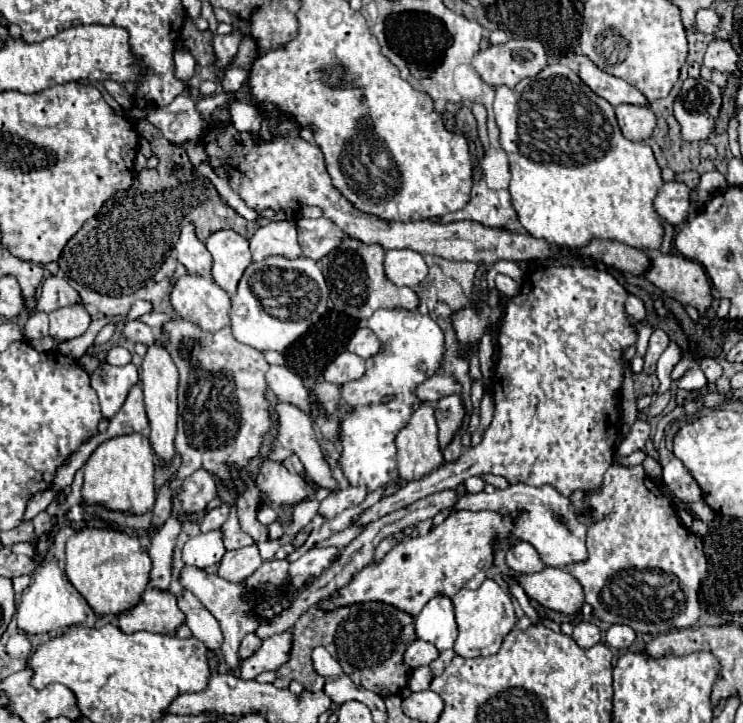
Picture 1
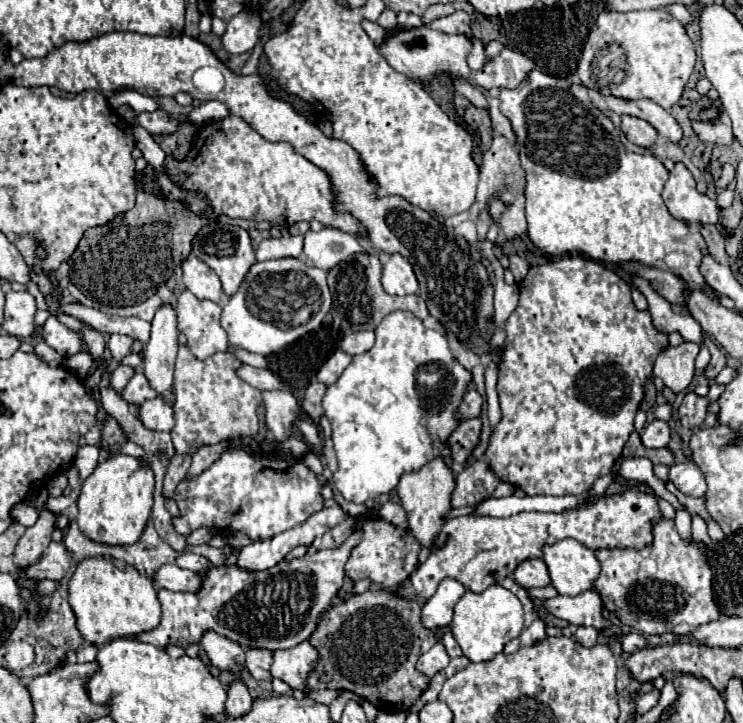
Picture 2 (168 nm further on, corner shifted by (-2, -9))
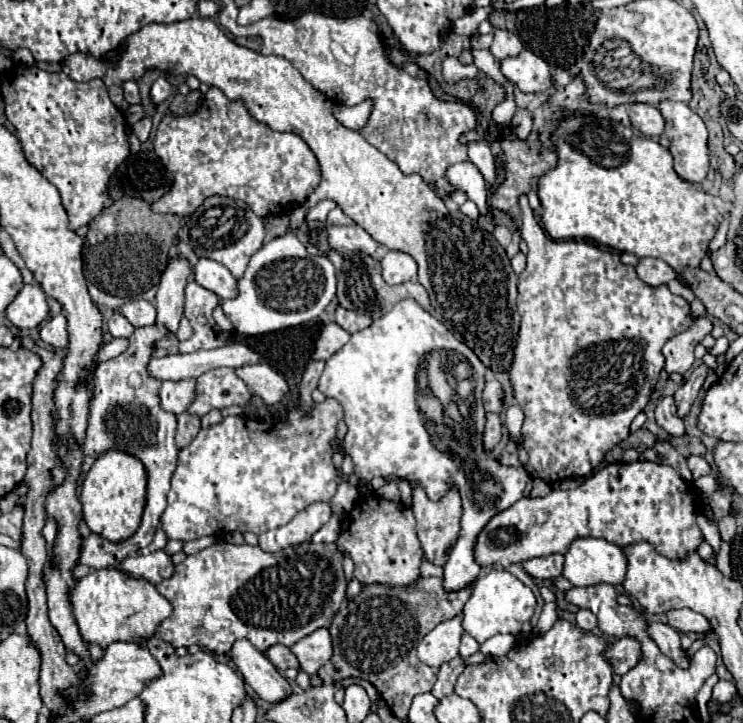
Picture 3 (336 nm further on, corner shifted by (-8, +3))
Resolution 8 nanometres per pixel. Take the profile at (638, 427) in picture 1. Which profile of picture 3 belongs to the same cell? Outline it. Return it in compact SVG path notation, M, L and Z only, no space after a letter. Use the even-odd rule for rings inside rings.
M664 396L656 406L656 424L666 430L670 436L682 436L684 424L682 418L676 414L676 404L672 396Z

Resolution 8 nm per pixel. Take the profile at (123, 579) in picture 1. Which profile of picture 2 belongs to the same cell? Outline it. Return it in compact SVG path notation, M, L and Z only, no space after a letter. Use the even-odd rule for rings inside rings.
M86 558L78 564L70 584L68 584L68 592L70 592L70 606L76 614L76 628L80 630L82 638L90 644L106 644L110 640L116 638L134 638L142 632L154 630L160 624L162 612L160 612L160 602L156 598L156 590L152 586L152 580L142 576L136 568L128 566L126 570L118 570L110 558Z

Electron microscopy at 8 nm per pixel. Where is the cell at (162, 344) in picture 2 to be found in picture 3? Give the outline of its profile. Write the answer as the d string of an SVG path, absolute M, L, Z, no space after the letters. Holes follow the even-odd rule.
M182 258L170 260L156 292L156 324L164 326L168 334L178 332L178 324L182 320L184 310L184 288L190 276L190 264Z

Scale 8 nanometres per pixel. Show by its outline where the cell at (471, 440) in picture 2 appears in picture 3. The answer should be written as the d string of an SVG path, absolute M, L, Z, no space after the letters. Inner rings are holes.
M488 412L486 414L486 428L484 428L484 448L492 450L502 438L502 420L498 414Z

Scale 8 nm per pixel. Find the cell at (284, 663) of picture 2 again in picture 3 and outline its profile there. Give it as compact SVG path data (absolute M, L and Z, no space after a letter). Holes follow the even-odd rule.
M318 628L310 636L304 636L298 644L290 648L298 658L300 670L310 676L312 686L322 686L318 670L328 662L328 654L332 654L332 640L326 628Z

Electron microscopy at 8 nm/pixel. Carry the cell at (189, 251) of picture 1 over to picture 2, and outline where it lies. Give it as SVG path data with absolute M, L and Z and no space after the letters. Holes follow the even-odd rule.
M190 258L182 266L182 270L184 270L184 284L196 298L212 300L212 302L220 302L222 300L220 278L202 260Z

